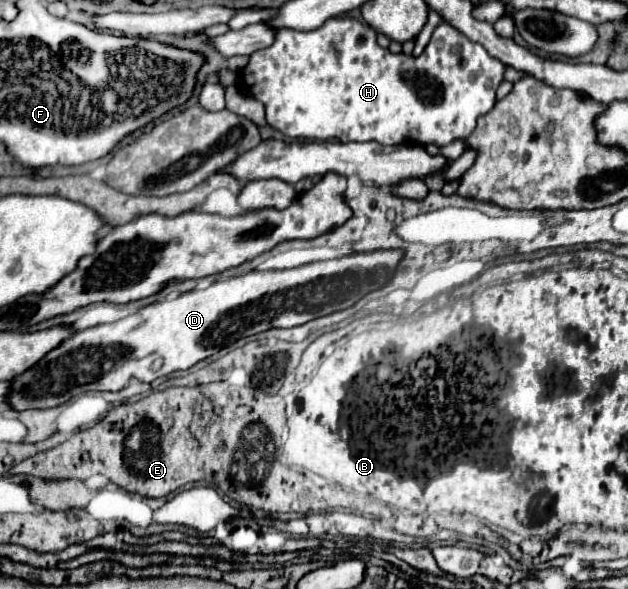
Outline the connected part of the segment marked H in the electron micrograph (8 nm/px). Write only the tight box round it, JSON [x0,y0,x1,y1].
[240,17,506,147]

